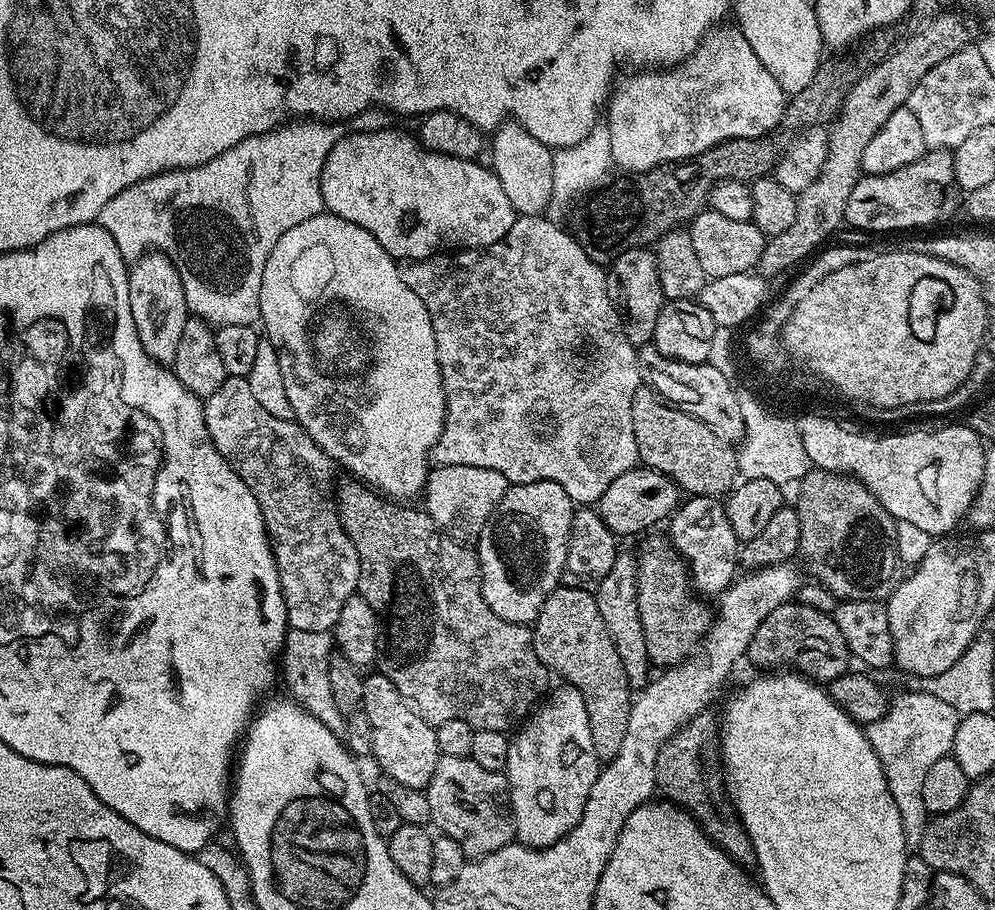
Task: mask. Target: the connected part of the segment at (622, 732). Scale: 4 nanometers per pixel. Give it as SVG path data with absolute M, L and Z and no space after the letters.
M558 586L546 598L540 607L538 618L532 628L532 645L540 661L553 673L561 677L563 683L573 684L582 694L586 702L586 714L590 718L590 738L594 738L596 757L601 762L613 760L626 739L626 722L630 722L630 710L634 699L634 689L626 678L626 670L622 670L622 658L618 658L618 650L614 642L610 642L610 630L606 630L606 622L602 622L602 614L598 614L598 602L595 595L587 587Z

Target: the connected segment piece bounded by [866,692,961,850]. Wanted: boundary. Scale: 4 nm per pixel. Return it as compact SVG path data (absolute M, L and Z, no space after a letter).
M913 692L907 698L909 700L893 699L888 705L887 714L878 718L878 722L867 725L866 731L870 746L874 746L874 754L878 754L879 759L884 756L881 760L882 770L886 774L888 785L894 794L894 802L898 802L898 814L902 818L904 837L909 849L916 850L919 849L922 834L930 819L928 810L922 802L922 784L920 780L916 780L916 776L926 776L926 772L930 768L928 764L934 765L934 762L938 759L951 753L954 730L958 730L961 715L959 712L953 711L946 702L942 702L934 696L929 696L925 692Z

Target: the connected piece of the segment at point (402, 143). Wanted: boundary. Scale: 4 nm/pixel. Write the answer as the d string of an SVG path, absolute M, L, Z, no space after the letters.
M380 128L377 132L356 132L353 136L341 135L329 152L326 162L322 166L320 175L320 189L324 199L324 207L329 213L338 218L346 218L346 222L354 222L354 226L362 226L374 238L378 238L378 246L386 250L397 262L411 262L425 260L431 256L443 253L445 250L467 250L469 248L489 248L494 242L504 239L504 235L514 226L518 214L514 206L510 206L510 198L506 198L506 190L502 190L502 182L498 182L491 167L480 165L476 160L463 160L457 156L443 156L441 152L430 152L415 135L407 136L404 132L395 132L392 128Z

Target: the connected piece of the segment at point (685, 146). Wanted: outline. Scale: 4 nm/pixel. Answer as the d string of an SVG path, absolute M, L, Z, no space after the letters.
M724 22L713 28L698 50L694 50L681 64L663 70L636 70L633 76L626 77L624 81L621 79L615 85L606 105L606 126L610 130L612 162L617 169L624 168L620 170L628 174L649 172L652 168L689 160L691 156L702 154L727 140L753 140L779 125L786 94L782 86L774 82L774 74L758 62L739 27L729 24Z

